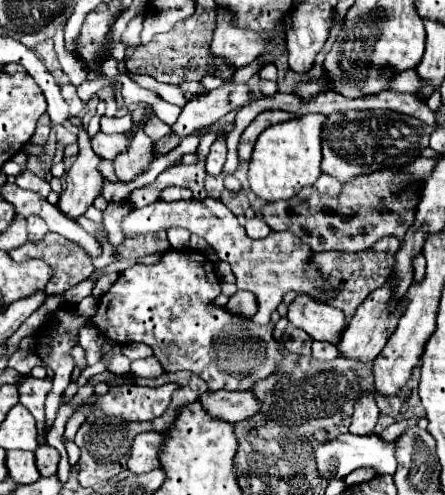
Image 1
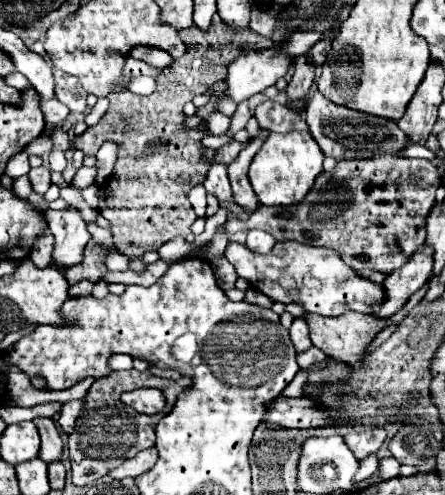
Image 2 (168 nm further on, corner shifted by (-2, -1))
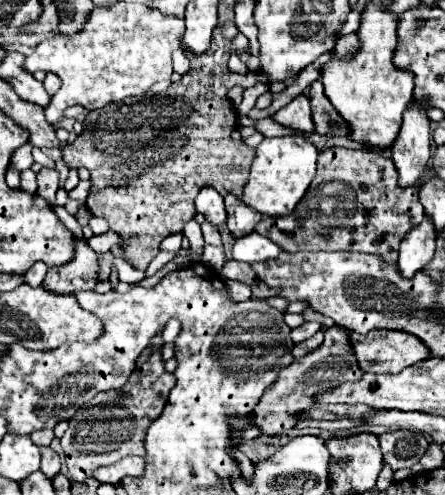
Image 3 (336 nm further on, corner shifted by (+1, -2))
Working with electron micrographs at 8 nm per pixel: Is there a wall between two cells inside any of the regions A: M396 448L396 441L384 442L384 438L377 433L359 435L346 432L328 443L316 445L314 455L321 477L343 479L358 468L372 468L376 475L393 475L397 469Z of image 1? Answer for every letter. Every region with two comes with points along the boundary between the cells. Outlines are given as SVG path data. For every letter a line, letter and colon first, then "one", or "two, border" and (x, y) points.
A: one

